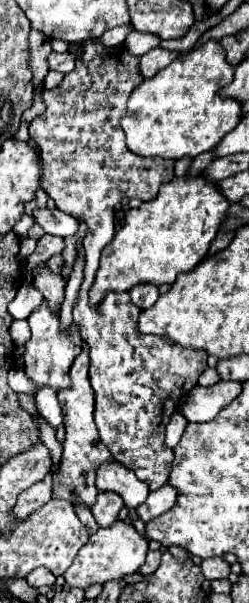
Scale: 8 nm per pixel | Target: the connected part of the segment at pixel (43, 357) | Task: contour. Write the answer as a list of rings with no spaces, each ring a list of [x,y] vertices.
[[[43,302],[29,318],[27,318],[29,326],[31,326],[31,340],[25,344],[25,374],[29,380],[35,382],[35,388],[53,388],[55,392],[69,388],[71,380],[69,380],[69,368],[75,360],[75,356],[79,354],[79,328],[71,326],[71,332],[65,334],[59,330],[59,316],[55,312],[51,312],[51,308],[47,306],[47,302]]]

